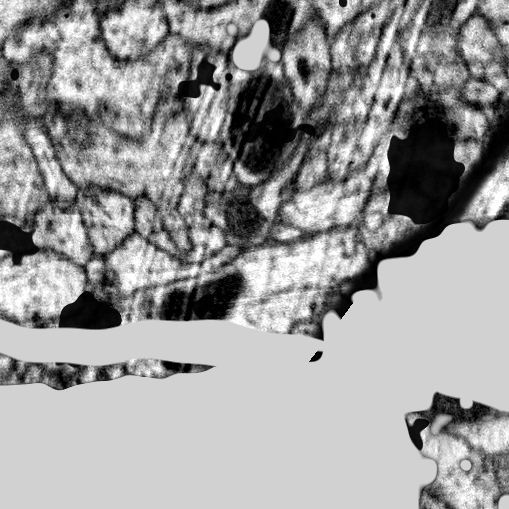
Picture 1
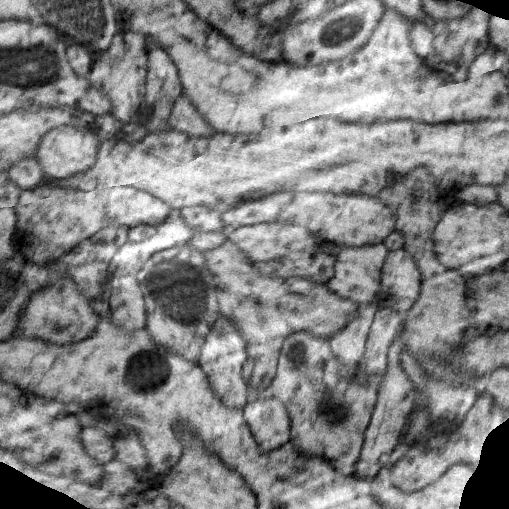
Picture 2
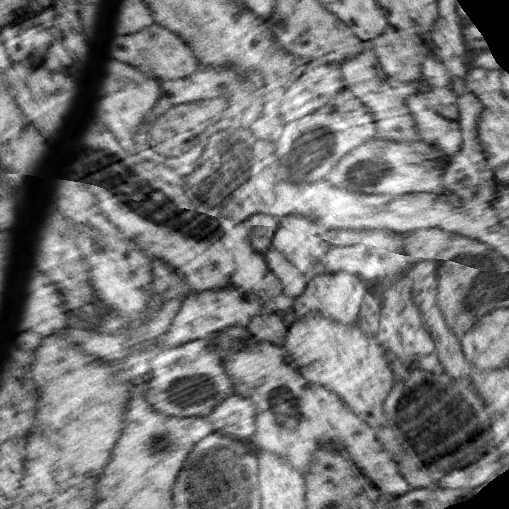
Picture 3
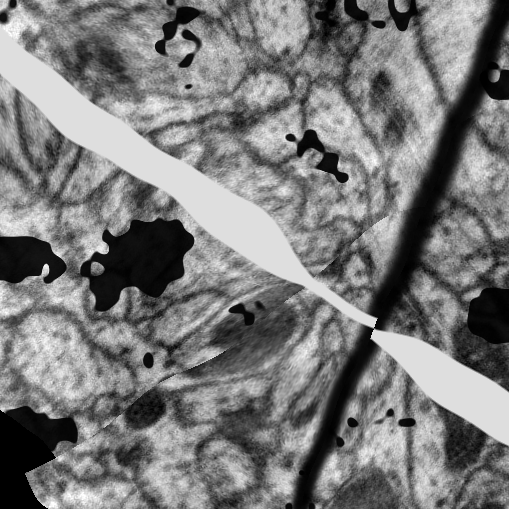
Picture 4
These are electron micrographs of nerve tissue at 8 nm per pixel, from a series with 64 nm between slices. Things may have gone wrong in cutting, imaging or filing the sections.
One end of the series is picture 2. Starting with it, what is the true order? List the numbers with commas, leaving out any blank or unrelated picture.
2, 4, 1, 3

